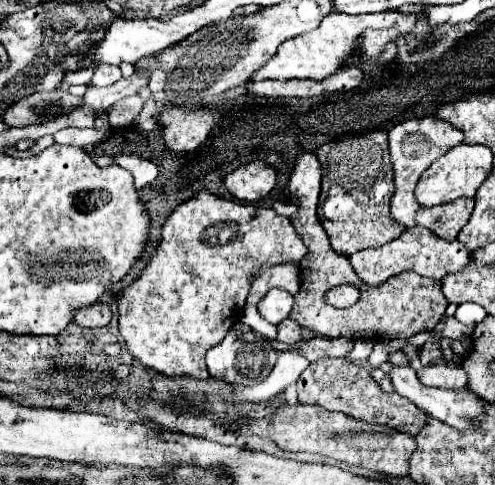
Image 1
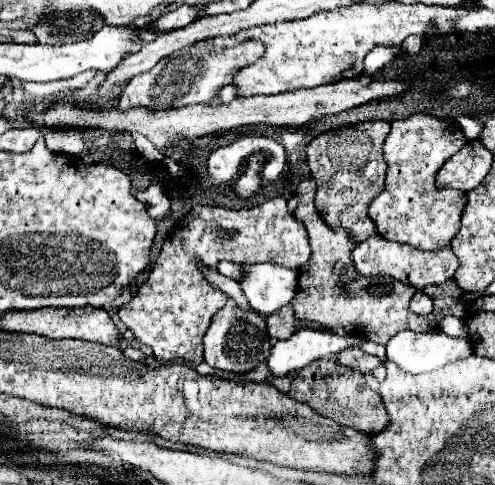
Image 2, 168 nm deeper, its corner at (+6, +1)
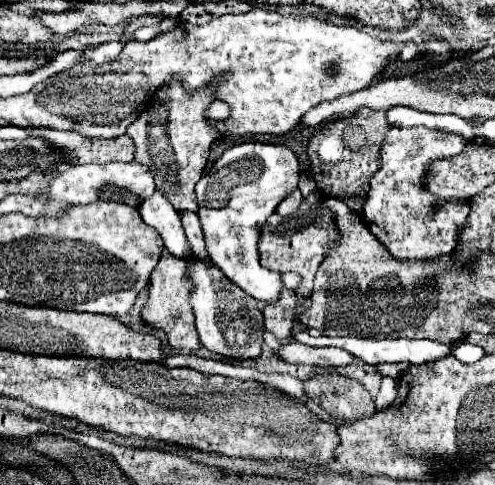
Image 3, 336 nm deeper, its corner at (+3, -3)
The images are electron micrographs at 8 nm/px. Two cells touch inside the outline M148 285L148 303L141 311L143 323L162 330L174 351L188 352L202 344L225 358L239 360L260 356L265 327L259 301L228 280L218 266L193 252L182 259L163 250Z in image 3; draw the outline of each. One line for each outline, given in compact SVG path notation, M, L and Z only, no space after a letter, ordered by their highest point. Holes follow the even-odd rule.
M163 250L148 284L150 288L148 303L141 311L143 323L150 328L162 330L167 335L170 346L176 352L188 352L201 346L195 326L195 316L188 299L192 282L186 278L186 268L187 262L185 262L185 259Z
M193 252L185 258L185 262L187 262L186 278L192 282L188 299L193 309L201 344L225 358L239 360L260 356L265 327L259 301L228 280L218 266L204 261Z

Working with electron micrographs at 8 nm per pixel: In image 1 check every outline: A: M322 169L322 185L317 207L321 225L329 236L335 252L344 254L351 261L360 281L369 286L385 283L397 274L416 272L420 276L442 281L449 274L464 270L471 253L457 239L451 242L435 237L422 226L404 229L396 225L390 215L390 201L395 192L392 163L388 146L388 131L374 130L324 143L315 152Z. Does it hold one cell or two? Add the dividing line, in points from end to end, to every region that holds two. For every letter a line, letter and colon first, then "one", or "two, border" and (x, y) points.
A: two, border (404, 229), (398, 236), (388, 242), (359, 249), (347, 256)

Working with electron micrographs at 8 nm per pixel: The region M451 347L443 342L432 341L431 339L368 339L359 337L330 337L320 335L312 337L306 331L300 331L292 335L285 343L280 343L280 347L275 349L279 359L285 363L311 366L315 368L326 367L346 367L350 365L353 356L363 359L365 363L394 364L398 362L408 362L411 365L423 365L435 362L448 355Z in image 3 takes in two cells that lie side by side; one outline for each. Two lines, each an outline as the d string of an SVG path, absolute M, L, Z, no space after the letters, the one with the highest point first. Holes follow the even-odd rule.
M300 331L296 335L292 335L291 340L297 341L297 344L306 344L314 347L336 347L346 350L352 356L363 359L365 363L379 364L394 364L398 362L408 362L411 365L423 365L435 362L448 355L451 352L451 347L443 342L432 341L431 339L368 339L359 337L330 337L320 335L320 337L312 337L306 331Z
M287 340L275 349L279 359L285 363L311 366L315 368L346 367L353 360L352 354L336 347L314 347L297 344L297 341Z

